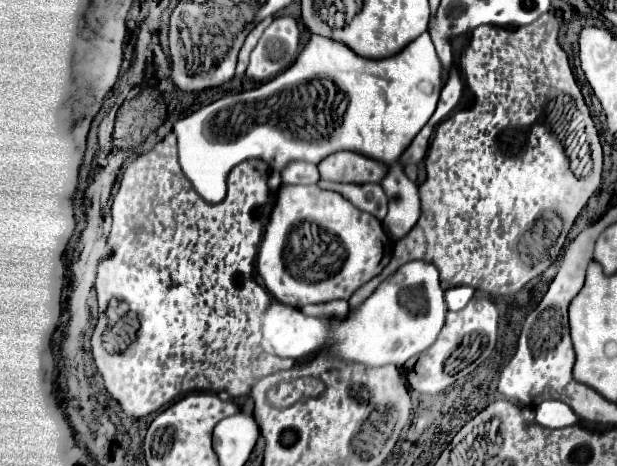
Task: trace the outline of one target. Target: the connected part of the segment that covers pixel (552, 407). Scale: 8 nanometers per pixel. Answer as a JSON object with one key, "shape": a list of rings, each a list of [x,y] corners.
{"shape":[[[544,401],[536,407],[536,423],[544,427],[568,427],[568,425],[578,425],[582,423],[580,417],[572,413],[572,407],[568,407],[562,401]]]}

